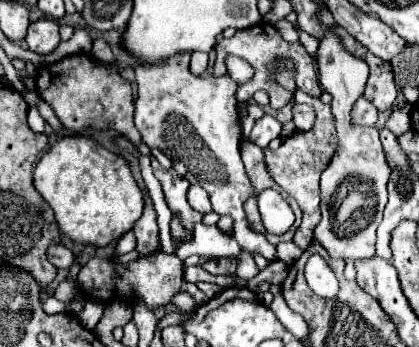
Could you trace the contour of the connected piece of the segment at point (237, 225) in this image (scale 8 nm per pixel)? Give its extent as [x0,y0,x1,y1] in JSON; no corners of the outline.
[134,52,276,280]

